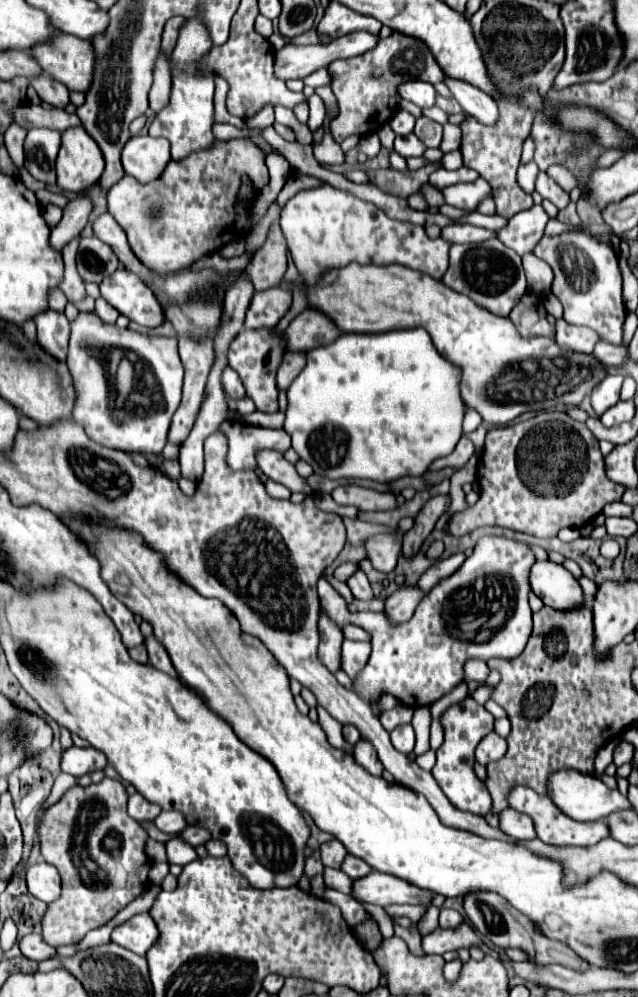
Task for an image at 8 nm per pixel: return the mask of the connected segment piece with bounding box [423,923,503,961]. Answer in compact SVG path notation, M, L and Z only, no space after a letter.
M461 923L455 929L437 927L433 933L423 937L423 951L425 953L443 955L445 951L459 951L459 949L471 949L471 947L479 947L485 955L491 955L491 957L497 957L497 961L503 961L501 955L495 953L489 945L485 945L485 941L467 923Z

